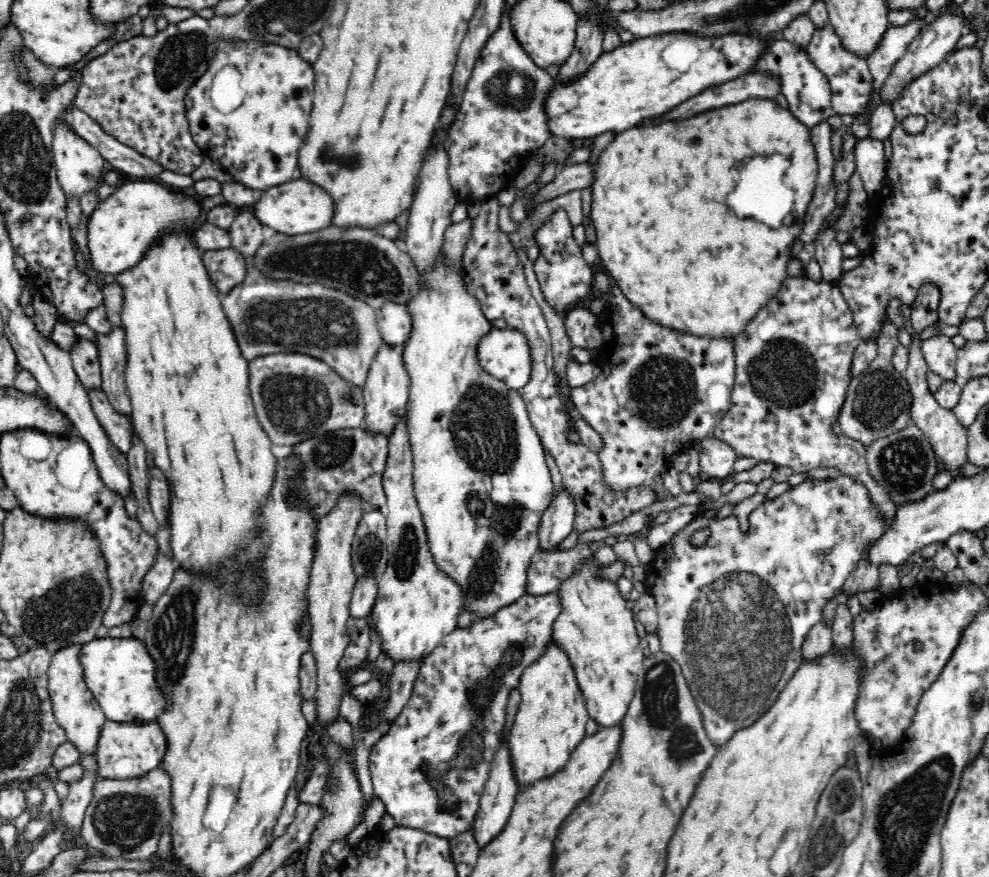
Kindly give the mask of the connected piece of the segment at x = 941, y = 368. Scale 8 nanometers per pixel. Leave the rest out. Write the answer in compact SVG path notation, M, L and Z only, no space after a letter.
M936 334L924 339L922 352L929 371L943 380L958 380L956 373L957 350L950 337Z

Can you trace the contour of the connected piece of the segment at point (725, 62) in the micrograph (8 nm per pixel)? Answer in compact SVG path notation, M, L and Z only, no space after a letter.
M670 32L670 34L658 34L658 36L643 39L635 38L628 43L622 43L609 52L604 51L583 73L563 81L556 81L554 78L554 82L543 98L543 114L547 120L548 132L550 136L570 140L594 138L602 132L612 132L612 130L622 132L642 122L642 118L650 118L676 108L682 100L696 96L700 90L708 86L722 84L724 80L730 80L742 72L753 72L748 68L753 67L768 41L737 34L708 40L708 38L696 38L693 34L685 32Z

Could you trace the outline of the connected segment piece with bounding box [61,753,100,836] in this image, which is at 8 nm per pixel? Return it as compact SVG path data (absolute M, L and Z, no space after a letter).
M84 753L77 763L82 767L82 776L68 785L68 796L61 808L61 818L66 821L70 836L80 834L86 809L93 798L96 782L100 779L94 753Z

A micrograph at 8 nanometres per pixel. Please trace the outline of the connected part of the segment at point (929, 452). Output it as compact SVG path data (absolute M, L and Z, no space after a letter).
M914 422L890 436L878 438L867 444L866 460L872 480L882 488L882 491L886 491L888 499L898 509L920 503L937 492L933 482L934 476L942 469L940 460L926 434Z

